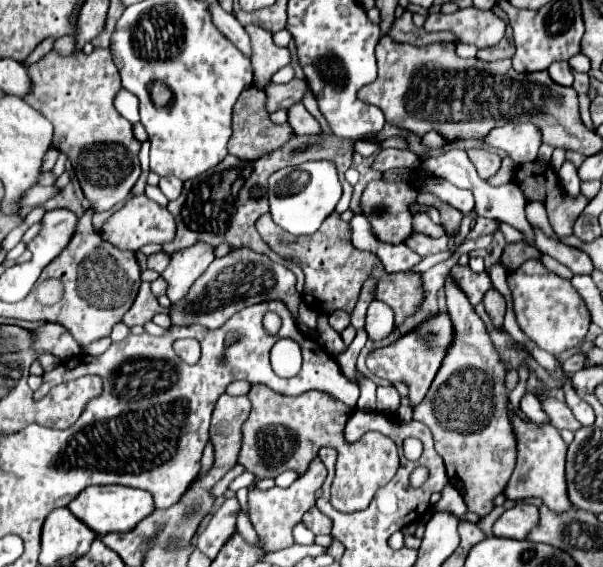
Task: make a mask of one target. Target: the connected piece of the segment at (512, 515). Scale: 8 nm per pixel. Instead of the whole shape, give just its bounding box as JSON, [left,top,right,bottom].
[494,503,540,539]

